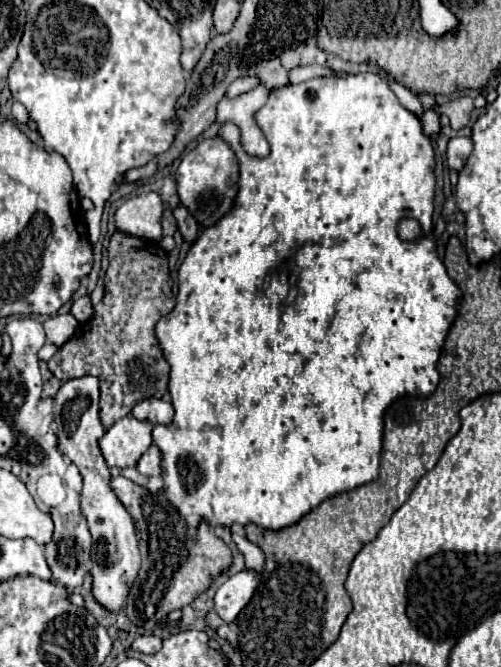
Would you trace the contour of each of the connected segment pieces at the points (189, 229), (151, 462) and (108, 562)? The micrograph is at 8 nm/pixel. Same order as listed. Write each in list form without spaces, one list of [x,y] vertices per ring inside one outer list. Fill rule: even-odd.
[[[177,206],[177,208],[173,210],[173,214],[175,214],[175,220],[177,220],[177,224],[179,224],[179,232],[181,232],[183,240],[185,240],[187,244],[195,242],[197,236],[199,236],[199,226],[197,226],[195,218],[193,218],[193,216],[187,212],[187,208],[183,208],[183,206]]]
[[[151,444],[149,450],[139,458],[137,470],[145,476],[161,476],[161,452],[155,444]]]
[[[81,376],[61,384],[55,396],[55,426],[59,450],[63,450],[63,454],[79,468],[83,476],[81,512],[95,540],[91,546],[91,556],[95,562],[91,568],[93,598],[109,612],[119,612],[123,610],[129,588],[137,578],[141,556],[137,550],[133,520],[109,486],[111,474],[97,444],[99,438],[105,434],[105,428],[99,420],[99,380],[95,376]]]

